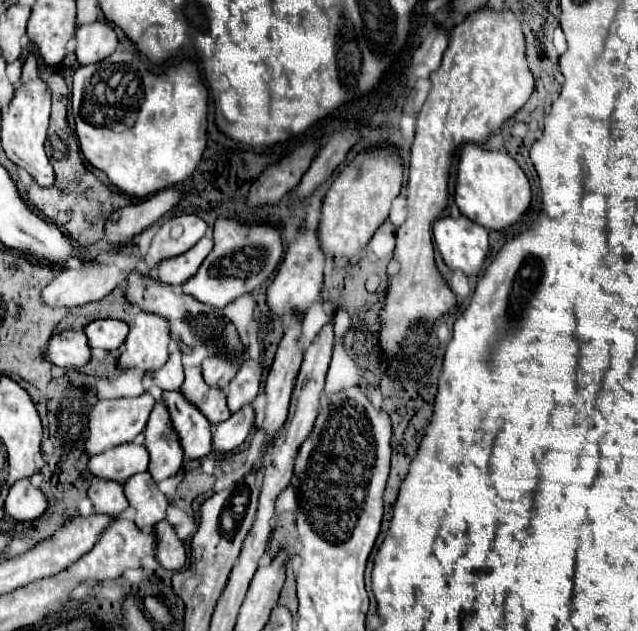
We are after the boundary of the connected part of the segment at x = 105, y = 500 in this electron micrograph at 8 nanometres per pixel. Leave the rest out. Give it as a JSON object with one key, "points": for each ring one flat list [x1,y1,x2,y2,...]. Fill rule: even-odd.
{"points":[[94,478,88,488,88,498,96,514,106,514,110,518,118,518,128,508,128,500,124,498,120,482,104,482]]}

